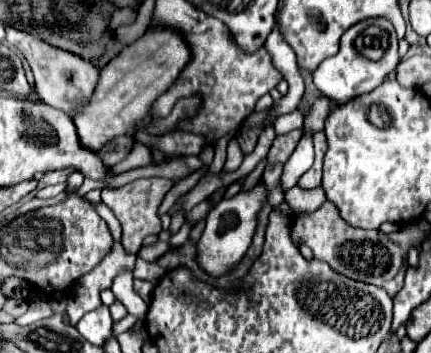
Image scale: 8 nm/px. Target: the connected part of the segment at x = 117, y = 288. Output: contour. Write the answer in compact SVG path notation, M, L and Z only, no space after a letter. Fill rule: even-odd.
M121 273L115 279L111 291L113 291L115 299L125 305L127 311L145 311L145 301L133 289L133 275L131 273Z

